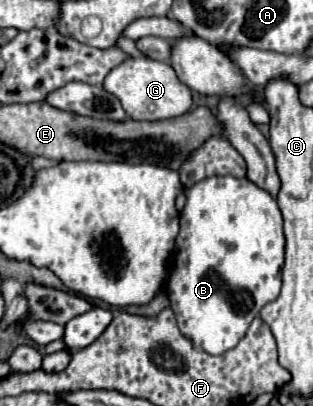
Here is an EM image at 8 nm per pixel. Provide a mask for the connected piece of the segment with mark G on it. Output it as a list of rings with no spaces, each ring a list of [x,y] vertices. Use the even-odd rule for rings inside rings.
[[[127,58],[105,78],[105,90],[119,98],[127,116],[133,120],[163,120],[189,112],[193,104],[191,90],[177,78],[171,64],[151,58]]]

